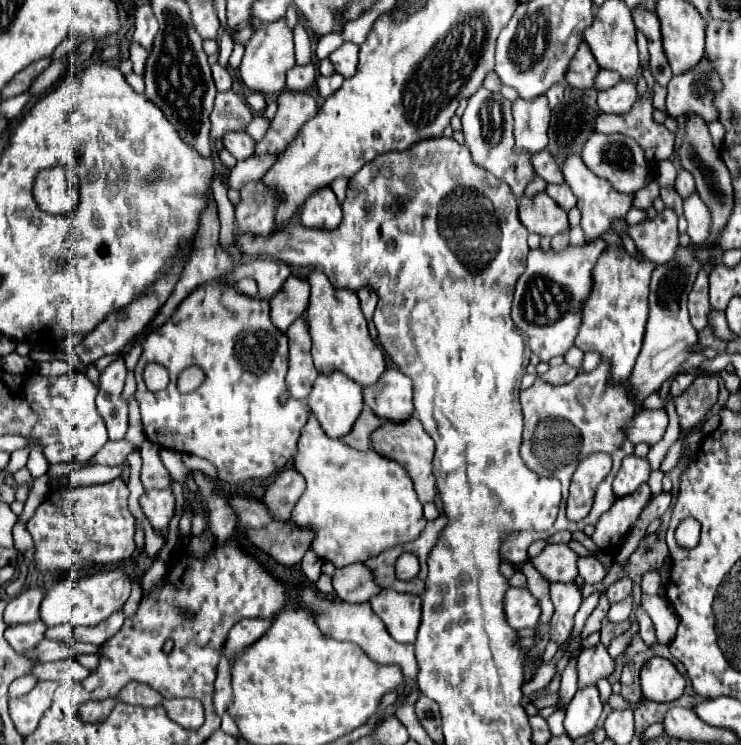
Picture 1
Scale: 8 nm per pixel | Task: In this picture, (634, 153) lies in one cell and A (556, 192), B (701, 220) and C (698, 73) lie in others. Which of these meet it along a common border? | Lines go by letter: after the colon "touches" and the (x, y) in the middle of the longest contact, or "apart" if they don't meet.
A: apart
B: apart
C: apart

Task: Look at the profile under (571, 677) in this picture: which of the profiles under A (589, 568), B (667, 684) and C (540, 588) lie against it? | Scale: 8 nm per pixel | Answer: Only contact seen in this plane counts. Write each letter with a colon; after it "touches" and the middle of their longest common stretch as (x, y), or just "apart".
A: apart
B: apart
C: apart

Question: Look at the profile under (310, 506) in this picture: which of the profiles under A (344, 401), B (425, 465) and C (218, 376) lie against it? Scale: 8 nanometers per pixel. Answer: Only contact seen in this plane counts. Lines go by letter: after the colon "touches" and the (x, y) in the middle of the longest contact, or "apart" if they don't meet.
A: touches (321, 427)
B: touches (403, 468)
C: touches (300, 435)

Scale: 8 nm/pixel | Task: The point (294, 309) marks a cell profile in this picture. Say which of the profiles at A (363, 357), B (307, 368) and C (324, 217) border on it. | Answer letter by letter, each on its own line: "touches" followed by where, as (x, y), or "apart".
A: touches (308, 300)
B: touches (293, 322)
C: apart

